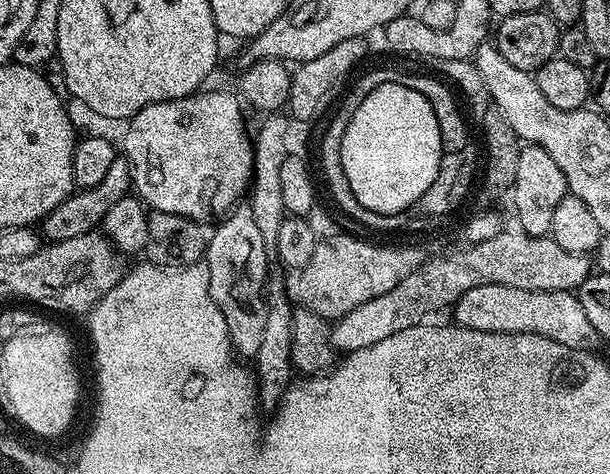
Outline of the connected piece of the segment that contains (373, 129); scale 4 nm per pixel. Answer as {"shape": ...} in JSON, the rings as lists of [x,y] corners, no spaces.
{"shape":[[[399,82],[381,83],[377,88],[370,92],[363,104],[359,105],[355,114],[351,117],[351,122],[347,126],[347,132],[343,135],[342,142],[342,164],[343,172],[347,176],[347,184],[351,184],[351,192],[355,192],[355,200],[363,204],[371,212],[381,214],[403,213],[409,206],[415,204],[417,200],[431,187],[431,182],[435,180],[436,172],[439,170],[441,160],[441,137],[439,136],[439,120],[435,120],[435,112],[431,104],[419,92],[415,92],[409,87],[404,87]]]}

